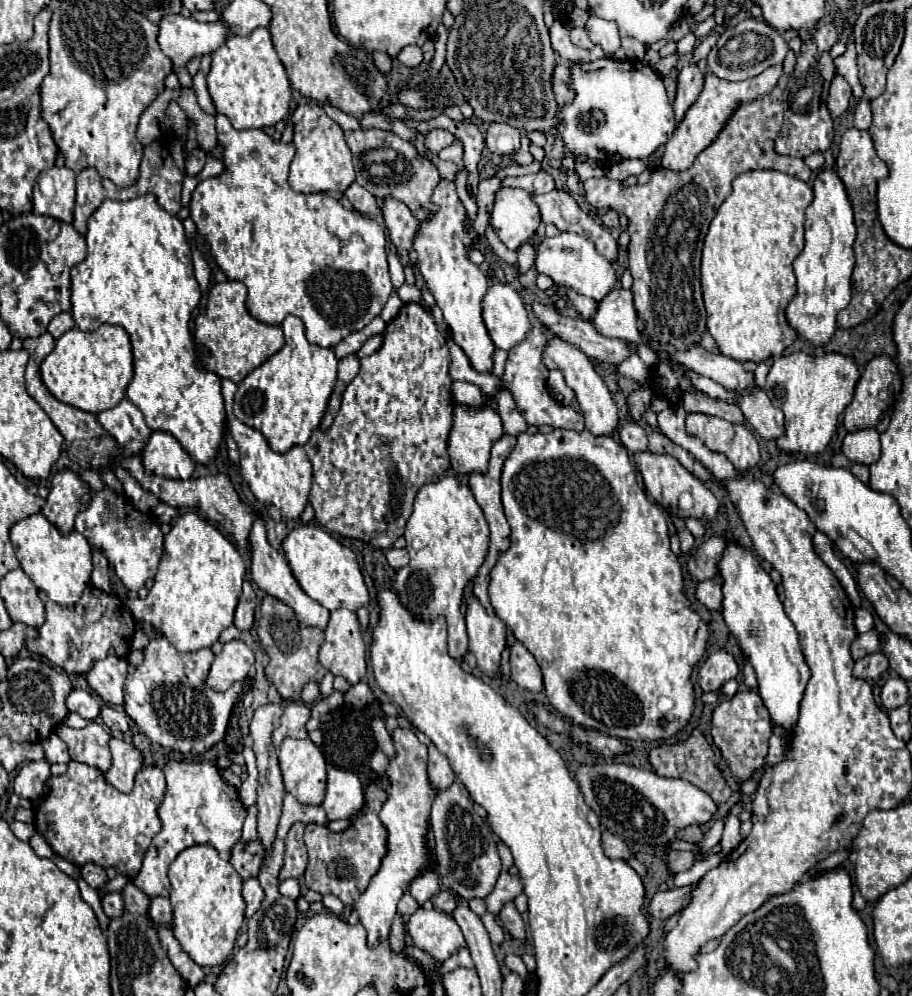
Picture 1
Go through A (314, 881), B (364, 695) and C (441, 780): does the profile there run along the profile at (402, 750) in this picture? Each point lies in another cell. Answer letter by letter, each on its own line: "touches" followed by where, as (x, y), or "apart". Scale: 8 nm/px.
A: touches (385, 853)
B: apart
C: touches (427, 773)

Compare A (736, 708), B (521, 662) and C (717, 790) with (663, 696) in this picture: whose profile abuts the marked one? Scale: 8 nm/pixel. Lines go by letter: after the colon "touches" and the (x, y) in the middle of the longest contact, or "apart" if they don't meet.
A: apart
B: touches (535, 660)
C: touches (667, 740)

